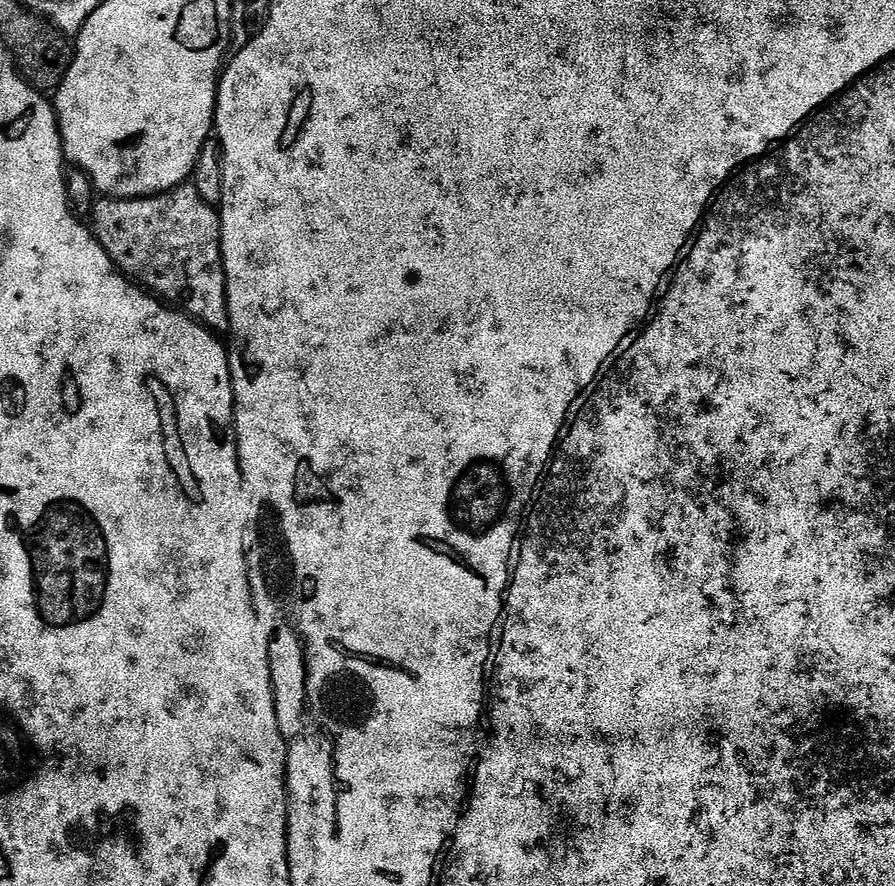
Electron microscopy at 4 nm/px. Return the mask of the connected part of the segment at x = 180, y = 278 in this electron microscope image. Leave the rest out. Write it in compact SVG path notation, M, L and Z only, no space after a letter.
M185 182L179 188L171 188L169 192L160 192L156 196L135 196L133 200L113 200L111 198L97 199L97 204L92 208L90 227L97 243L104 248L104 254L112 261L113 265L123 275L131 278L137 285L143 286L149 293L155 294L161 301L171 302L179 306L193 320L200 321L209 330L223 329L228 322L228 299L224 296L224 262L220 259L220 213L212 208L200 197L196 188L191 188L191 183Z

